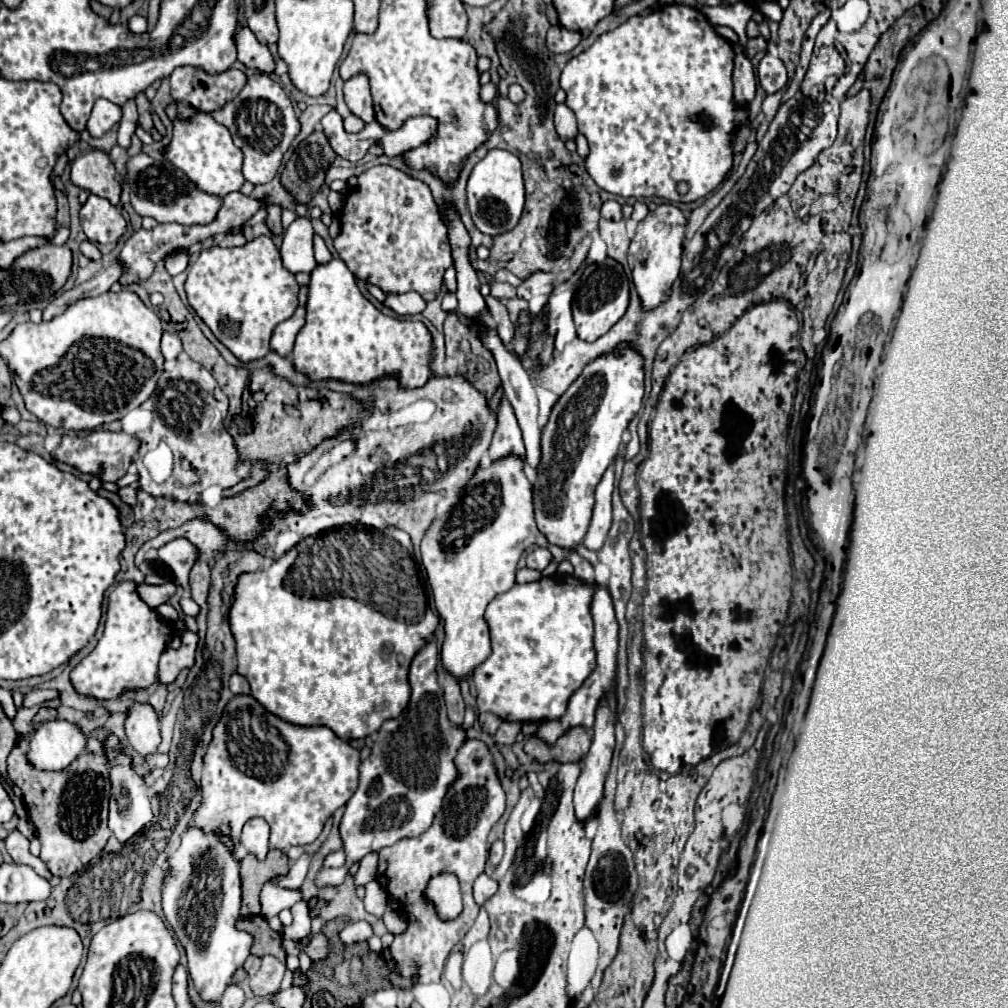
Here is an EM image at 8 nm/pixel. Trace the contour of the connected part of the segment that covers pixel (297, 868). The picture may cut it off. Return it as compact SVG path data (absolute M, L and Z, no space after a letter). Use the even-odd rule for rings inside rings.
M303 854L303 856L289 868L289 872L287 872L285 876L273 876L273 880L269 880L269 882L277 884L277 886L281 886L281 888L287 888L287 890L299 890L301 884L303 884L303 880L305 880L309 862L311 862L311 858L309 858L307 854Z

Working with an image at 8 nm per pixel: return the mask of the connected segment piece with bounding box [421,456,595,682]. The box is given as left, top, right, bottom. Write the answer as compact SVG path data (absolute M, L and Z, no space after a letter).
M517 456L501 458L487 470L479 470L469 494L427 528L421 540L421 556L439 618L445 624L441 664L457 682L469 678L473 670L489 658L491 638L483 612L497 594L515 586L519 556L533 544L549 548L557 562L567 558L575 568L575 578L595 582L589 560L579 554L569 554L559 546L549 546L545 536L537 530L533 520L533 486Z

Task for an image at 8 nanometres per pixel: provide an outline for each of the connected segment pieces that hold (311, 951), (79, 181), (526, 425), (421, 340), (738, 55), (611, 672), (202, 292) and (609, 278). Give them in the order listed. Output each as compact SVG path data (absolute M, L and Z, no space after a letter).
M311 918L311 922L313 922L313 932L311 932L311 942L307 944L307 946L303 946L305 948L305 952L311 956L311 960L315 962L315 960L323 960L325 956L327 956L327 952L329 952L329 948L327 948L327 938L323 936L323 932L321 932L321 926L325 924L321 918Z
M89 150L71 162L71 182L95 196L109 200L113 206L119 204L121 194L115 174L115 166L109 154L103 150Z
M461 318L471 330L475 330L477 338L483 342L483 346L493 354L495 362L497 362L497 368L499 368L499 376L501 376L501 382L503 382L503 390L505 390L505 398L509 400L515 416L517 416L517 422L521 426L521 432L523 432L523 440L525 440L525 448L527 448L527 462L537 468L539 464L539 456L541 456L541 430L537 426L537 416L539 416L539 406L537 406L537 394L535 394L535 386L533 386L533 380L531 376L521 368L517 356L501 342L497 330L493 326L489 326L487 322L483 322L481 318Z
M339 258L315 266L309 276L305 328L297 334L291 352L297 370L305 372L311 380L337 378L345 382L367 382L385 372L401 372L405 388L423 386L431 378L431 334L423 322L399 320L379 312L359 292L355 276Z
M731 44L733 46L733 54L735 54L735 70L733 70L733 84L735 84L735 100L739 106L745 106L753 100L755 96L755 72L753 66L747 58L747 54L743 54L741 44Z
M601 586L595 596L593 596L593 604L591 604L591 612L593 612L593 620L595 620L595 650L597 650L597 668L593 670L593 674L585 680L585 684L571 696L569 700L569 708L565 712L565 716L561 720L547 720L543 722L537 732L533 736L537 736L541 742L545 744L555 744L555 740L573 726L583 726L591 732L593 724L595 724L595 710L601 704L601 700L609 700L615 684L617 684L617 646L619 646L619 628L617 628L617 620L615 620L615 612L613 612L613 602L609 596L609 590L605 586Z
M259 236L253 242L247 242L241 248L221 248L211 246L207 250L201 250L195 264L189 268L189 276L185 282L185 292L189 298L189 304L197 312L197 316L211 328L211 332L241 360L251 362L257 358L263 358L271 348L269 340L273 334L273 328L293 316L297 310L297 292L299 284L295 282L295 276L283 266L281 254L271 242L269 236Z
M607 258L577 286L577 296L575 296L575 304L573 304L573 318L575 318L577 336L587 342L597 340L627 312L627 306L629 306L627 274L617 260Z

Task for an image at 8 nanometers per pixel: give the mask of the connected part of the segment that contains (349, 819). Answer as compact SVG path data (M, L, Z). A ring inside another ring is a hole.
M429 638L409 666L409 706L401 716L391 718L381 726L371 756L359 766L359 788L347 802L341 820L341 838L347 860L341 868L323 866L315 874L317 888L335 888L343 884L349 868L365 854L393 846L405 836L423 834L439 812L449 784L457 780L453 758L467 736L461 726L453 726L447 720L443 692L435 674L437 660L439 652L435 638Z

